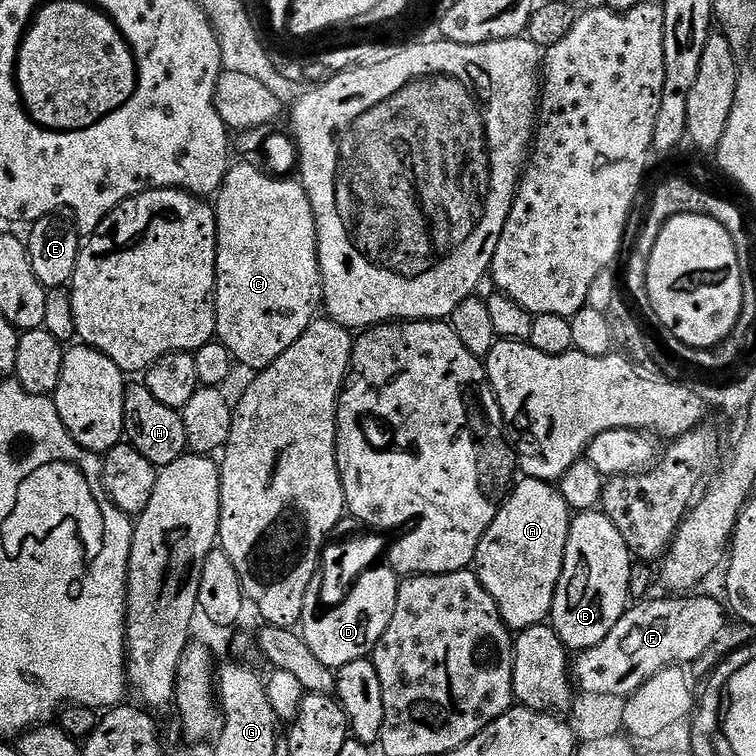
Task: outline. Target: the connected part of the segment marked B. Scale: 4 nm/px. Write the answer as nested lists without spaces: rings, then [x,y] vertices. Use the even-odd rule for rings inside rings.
[[[603,510],[573,515],[550,617],[551,626],[565,648],[576,654],[585,652],[587,648],[598,646],[598,642],[618,626],[618,618],[630,607],[628,592],[633,563],[626,538],[622,538],[618,526],[610,522]]]

